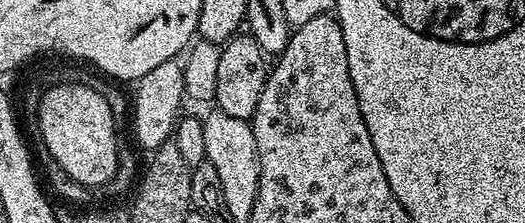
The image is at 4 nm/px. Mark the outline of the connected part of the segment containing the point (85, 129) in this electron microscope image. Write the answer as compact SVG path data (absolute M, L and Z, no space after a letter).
M82 84L49 86L34 116L40 121L43 149L50 152L66 176L89 188L103 188L117 177L116 169L120 166L120 150L116 147L118 120L106 104L106 96Z

